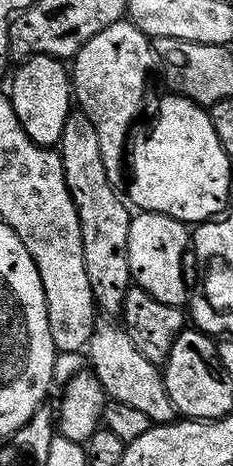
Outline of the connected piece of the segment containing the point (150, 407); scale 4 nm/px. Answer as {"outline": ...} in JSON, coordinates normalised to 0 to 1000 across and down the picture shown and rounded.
{"outline":[[[425,685],[365,751],[382,792],[429,818],[455,850],[481,861],[554,865],[588,882],[639,891],[652,908],[712,908],[755,901],[742,865],[717,854],[687,785],[639,779],[554,727],[554,719],[489,687]]]}

